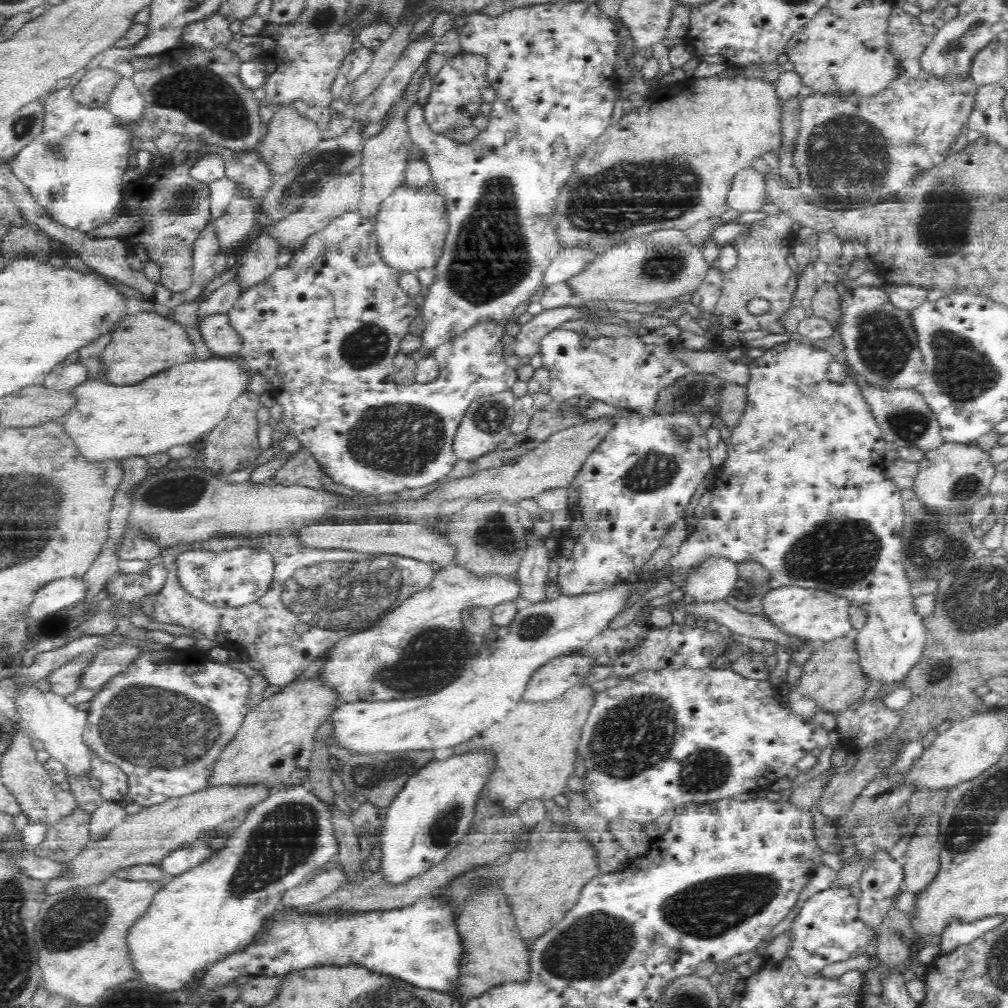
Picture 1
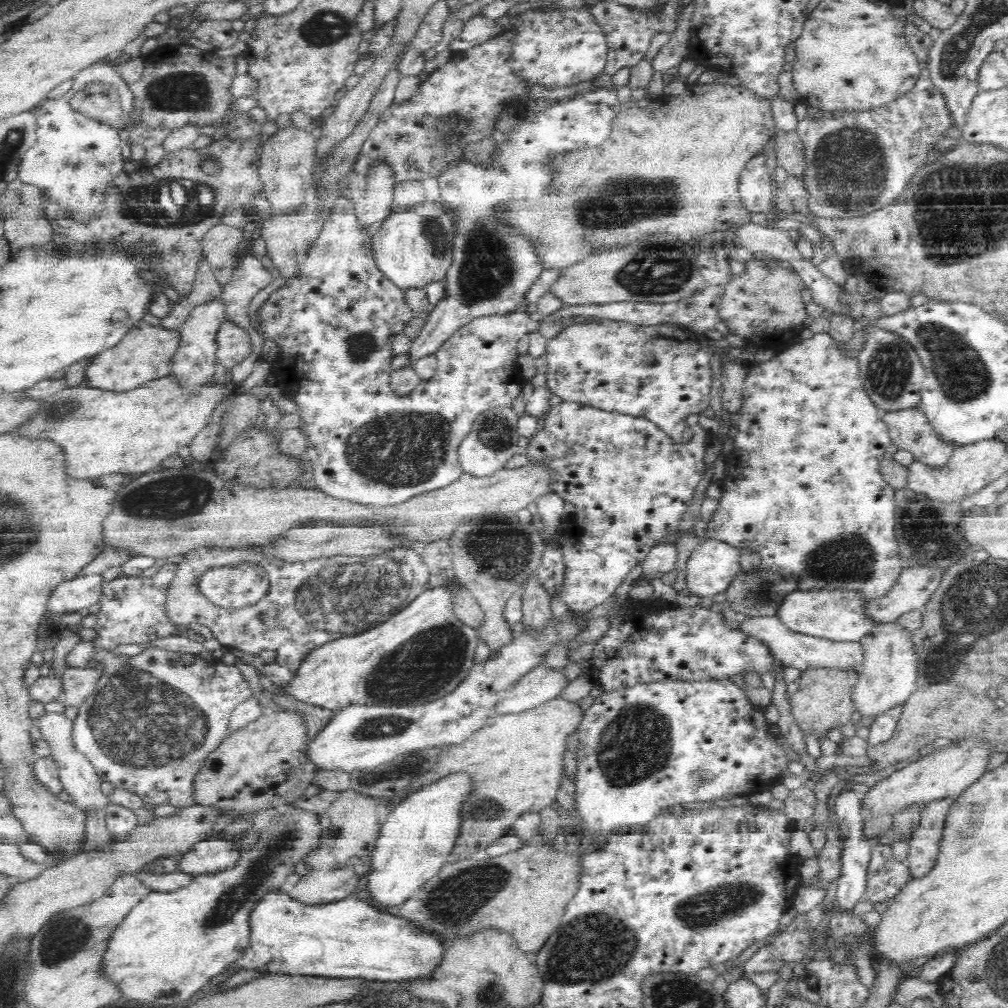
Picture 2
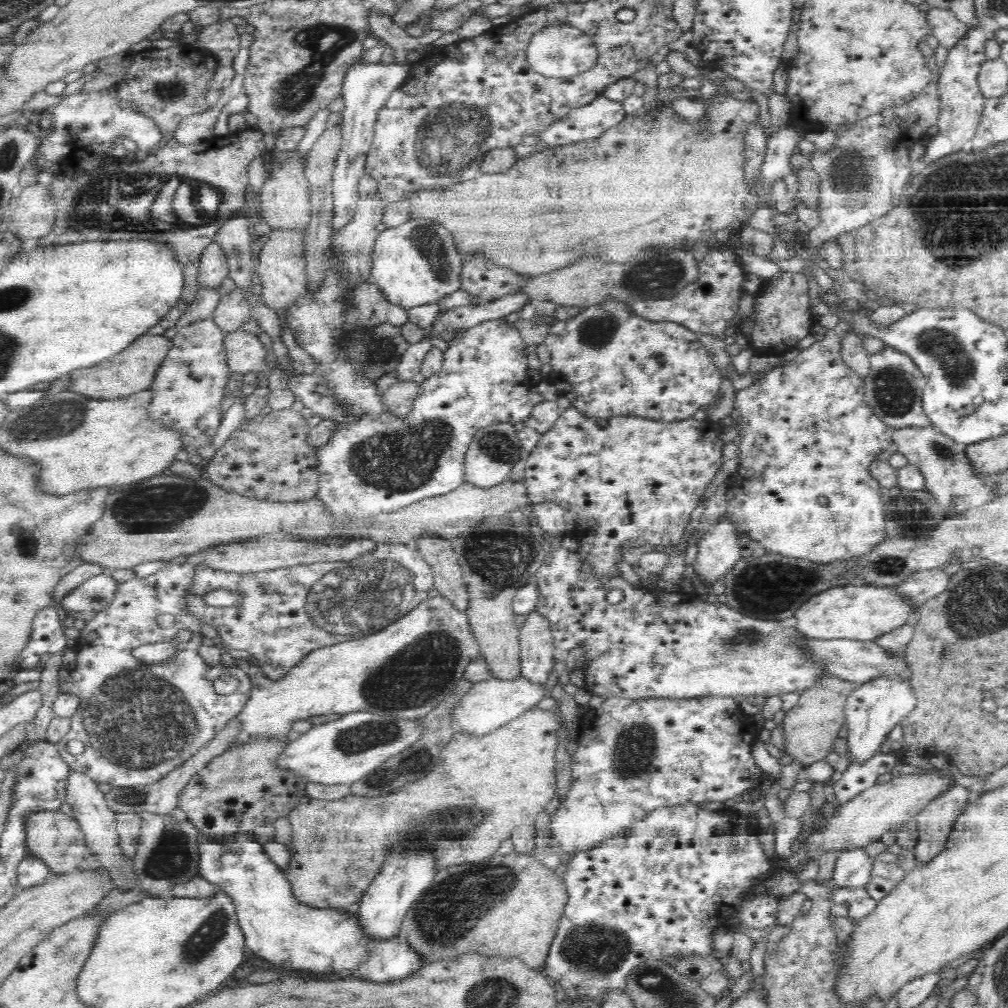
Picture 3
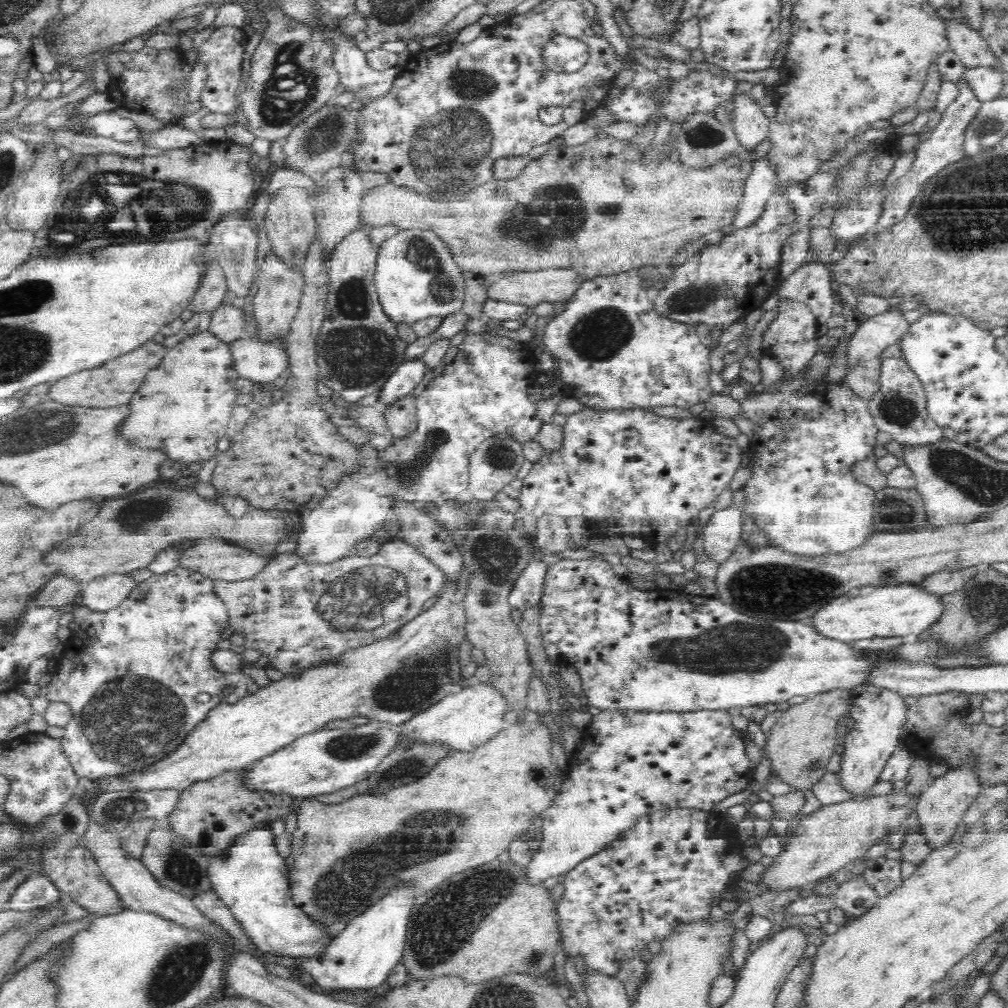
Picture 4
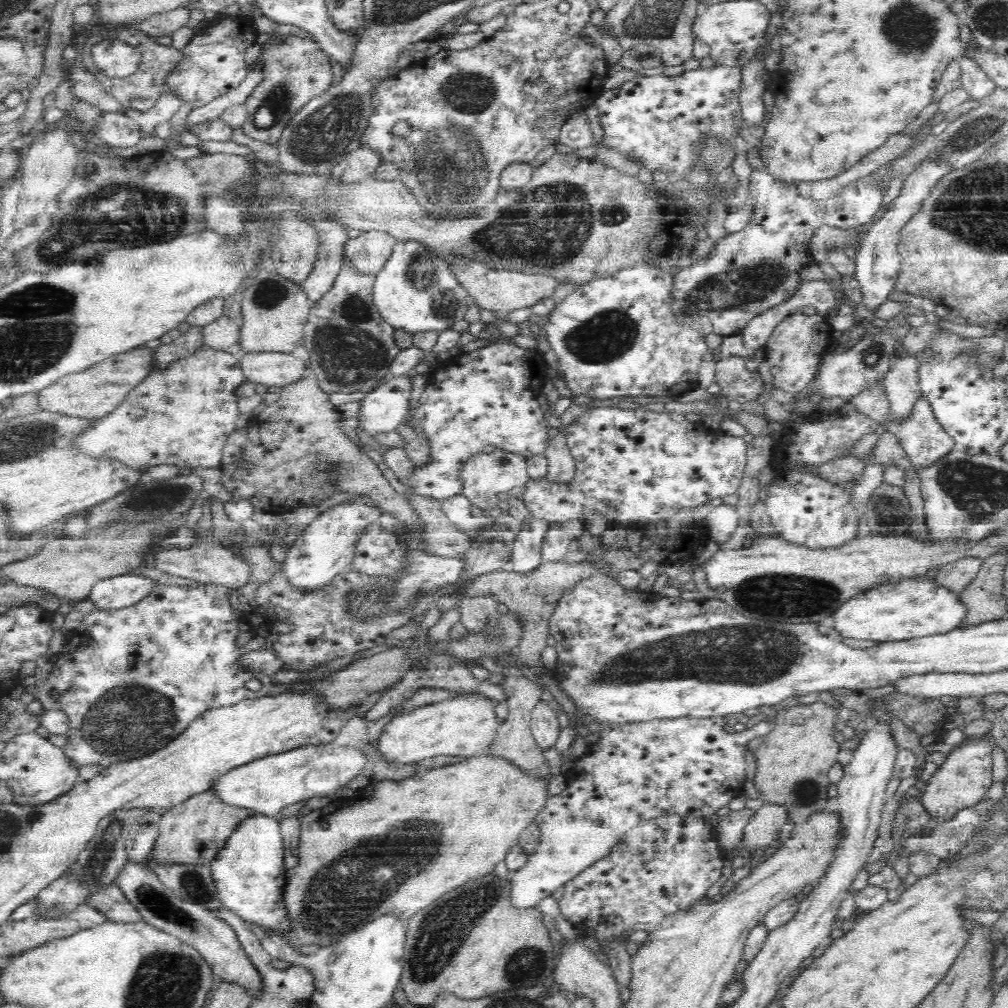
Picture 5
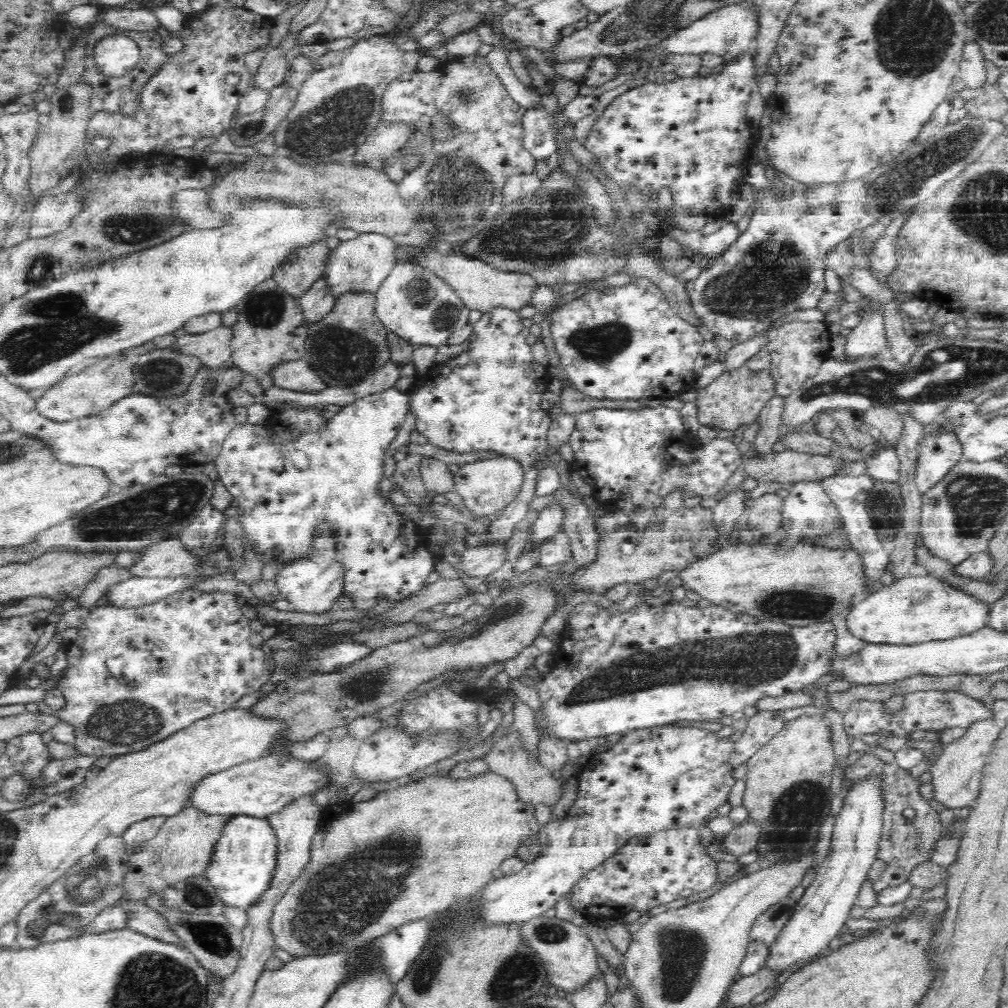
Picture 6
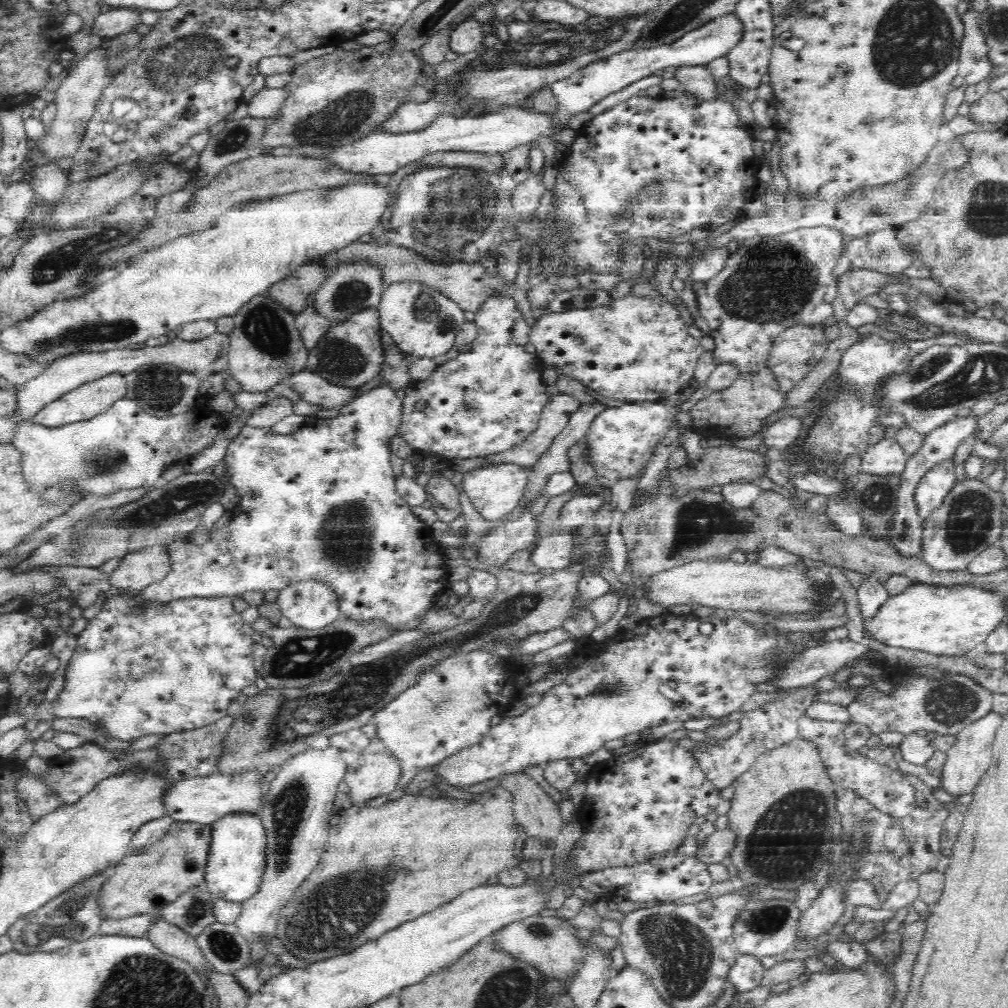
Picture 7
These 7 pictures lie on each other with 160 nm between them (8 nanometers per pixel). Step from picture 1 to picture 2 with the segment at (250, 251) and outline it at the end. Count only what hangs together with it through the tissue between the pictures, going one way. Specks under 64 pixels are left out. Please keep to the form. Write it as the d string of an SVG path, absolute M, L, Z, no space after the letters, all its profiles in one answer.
M253 254L244 256L240 262L233 266L232 276L230 281L223 286L223 292L220 294L224 304L226 304L226 320L238 324L248 334L250 343L252 345L252 352L241 362L235 364L230 368L229 372L232 375L231 380L234 384L245 382L247 378L251 377L255 362L260 359L262 347L264 345L264 338L260 336L259 332L250 324L250 317L247 314L249 304L260 292L260 290L269 286L269 284L275 280L276 272L270 265L269 260L265 258L258 258Z

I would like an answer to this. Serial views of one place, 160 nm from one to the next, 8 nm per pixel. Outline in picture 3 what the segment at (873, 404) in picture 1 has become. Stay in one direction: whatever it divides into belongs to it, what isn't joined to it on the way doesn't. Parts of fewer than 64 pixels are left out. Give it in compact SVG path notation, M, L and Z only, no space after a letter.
M930 423L916 425L892 429L893 443L896 444L898 452L908 457L909 464L916 465L925 474L927 490L946 508L950 516L962 514L966 509L980 506L992 499L990 486L996 482L996 475L984 478L972 475L970 463L964 455L966 445L942 435Z

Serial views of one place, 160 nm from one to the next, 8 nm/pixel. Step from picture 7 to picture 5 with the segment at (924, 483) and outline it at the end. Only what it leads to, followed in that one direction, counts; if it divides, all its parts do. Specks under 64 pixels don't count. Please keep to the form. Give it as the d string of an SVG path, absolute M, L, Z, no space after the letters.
M918 394L918 398L914 400L910 412L906 416L893 416L890 412L882 422L878 422L886 431L886 434L892 434L904 452L910 457L916 468L920 468L922 464L932 464L934 460L938 460L940 456L944 456L946 452L950 452L954 447L954 439L939 426L938 421L934 418L929 400L924 394Z

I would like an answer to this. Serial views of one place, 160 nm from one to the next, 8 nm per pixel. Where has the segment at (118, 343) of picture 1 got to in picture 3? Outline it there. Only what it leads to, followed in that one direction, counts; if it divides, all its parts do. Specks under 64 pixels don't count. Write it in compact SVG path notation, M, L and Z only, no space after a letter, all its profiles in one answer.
M144 333L137 336L124 350L116 352L108 359L94 366L73 371L68 389L94 398L120 398L150 388L172 347L173 339L170 337Z

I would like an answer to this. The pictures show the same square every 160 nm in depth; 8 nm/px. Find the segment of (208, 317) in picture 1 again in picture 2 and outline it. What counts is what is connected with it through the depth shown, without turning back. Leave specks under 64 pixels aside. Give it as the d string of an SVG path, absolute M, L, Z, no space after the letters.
M226 319L220 322L214 341L216 360L228 370L241 363L252 352L248 334L238 324Z

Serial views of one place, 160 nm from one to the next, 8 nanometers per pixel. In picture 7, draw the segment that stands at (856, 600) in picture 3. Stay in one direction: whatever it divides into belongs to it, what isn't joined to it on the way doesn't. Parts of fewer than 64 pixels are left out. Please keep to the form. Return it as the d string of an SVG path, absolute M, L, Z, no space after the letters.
M914 582L902 589L902 592L889 594L880 604L880 608L870 617L864 617L864 638L878 640L885 646L900 649L930 652L934 655L964 655L986 641L987 635L1005 618L1003 602L1006 598L996 593L969 586L928 584Z

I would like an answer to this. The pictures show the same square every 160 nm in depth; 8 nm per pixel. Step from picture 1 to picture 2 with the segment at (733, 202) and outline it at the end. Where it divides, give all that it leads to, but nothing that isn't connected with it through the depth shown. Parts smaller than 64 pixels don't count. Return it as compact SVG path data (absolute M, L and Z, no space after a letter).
M765 156L750 160L740 174L738 199L749 213L766 213L774 208L776 196L773 176L765 166Z

